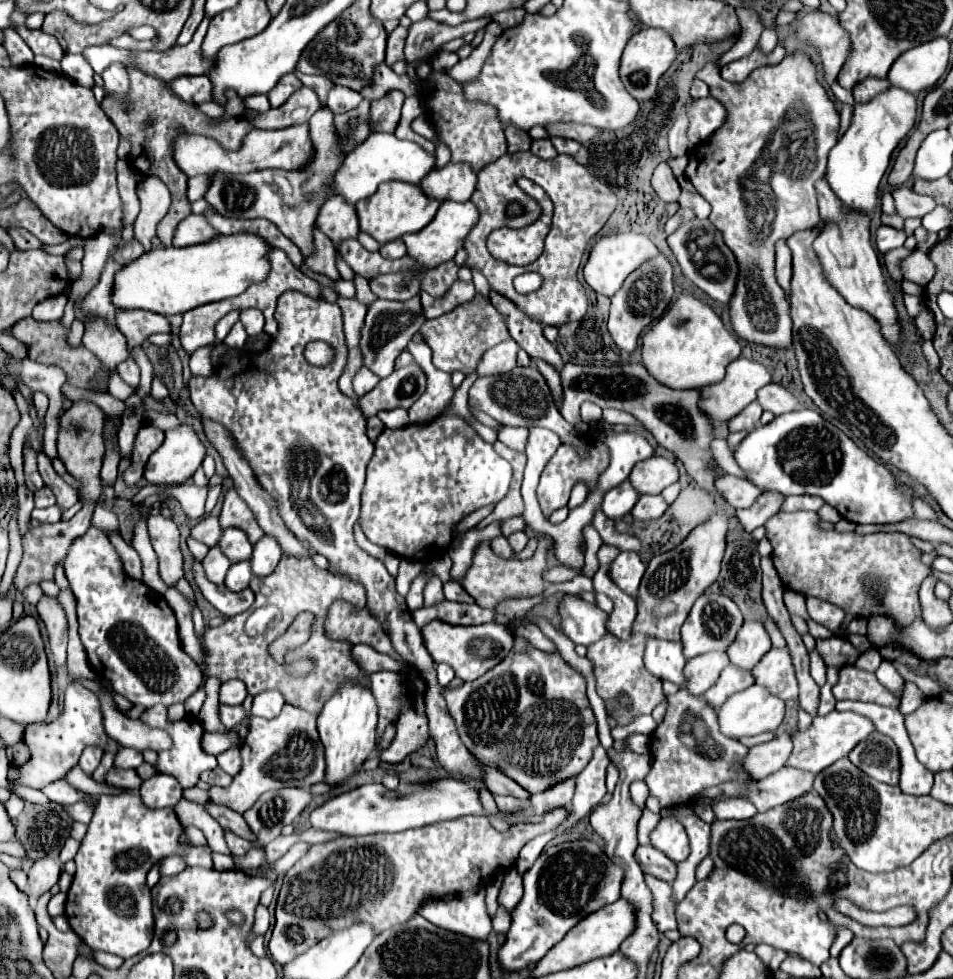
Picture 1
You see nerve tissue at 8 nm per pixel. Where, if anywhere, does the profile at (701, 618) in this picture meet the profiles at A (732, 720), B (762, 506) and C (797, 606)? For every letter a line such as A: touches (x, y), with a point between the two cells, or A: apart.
A: apart
B: apart
C: apart

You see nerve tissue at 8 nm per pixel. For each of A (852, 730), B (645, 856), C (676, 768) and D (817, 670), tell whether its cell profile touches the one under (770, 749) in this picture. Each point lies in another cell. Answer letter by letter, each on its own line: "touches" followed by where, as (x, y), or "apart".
A: touches (792, 749)
B: apart
C: touches (744, 768)
D: apart

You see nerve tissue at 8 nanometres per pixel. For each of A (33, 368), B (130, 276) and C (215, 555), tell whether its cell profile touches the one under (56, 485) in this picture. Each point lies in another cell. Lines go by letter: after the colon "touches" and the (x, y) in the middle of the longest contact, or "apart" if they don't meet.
A: touches (47, 456)
B: apart
C: apart

